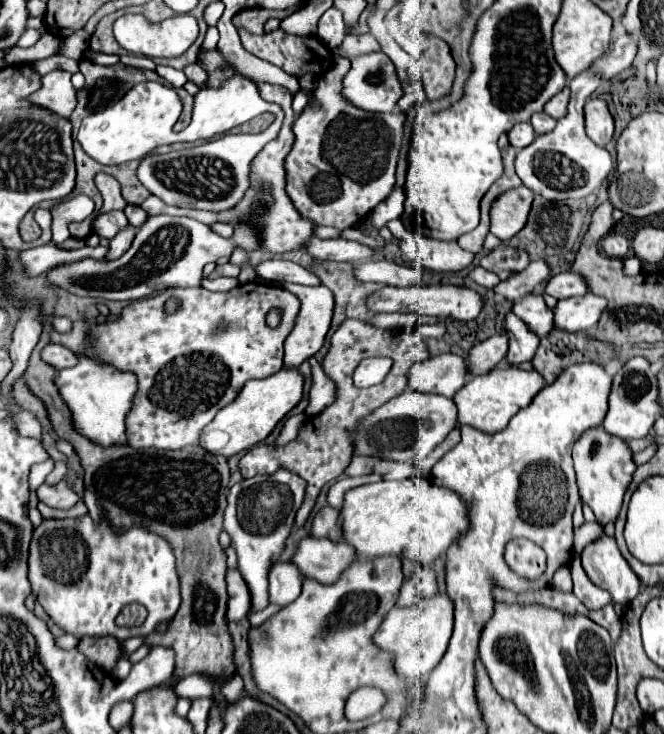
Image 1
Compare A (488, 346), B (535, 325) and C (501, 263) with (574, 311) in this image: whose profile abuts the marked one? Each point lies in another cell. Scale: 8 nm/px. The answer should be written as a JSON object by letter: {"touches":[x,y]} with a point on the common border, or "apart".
{"A":"apart","B":{"touches":[553,318]},"C":"apart"}

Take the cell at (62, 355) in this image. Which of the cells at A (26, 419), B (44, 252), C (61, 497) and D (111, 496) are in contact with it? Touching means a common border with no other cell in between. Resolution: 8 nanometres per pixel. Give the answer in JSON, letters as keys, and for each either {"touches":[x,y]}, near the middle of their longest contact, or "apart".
{"A":"apart","B":"apart","C":"apart","D":{"touches":[47,361]}}

